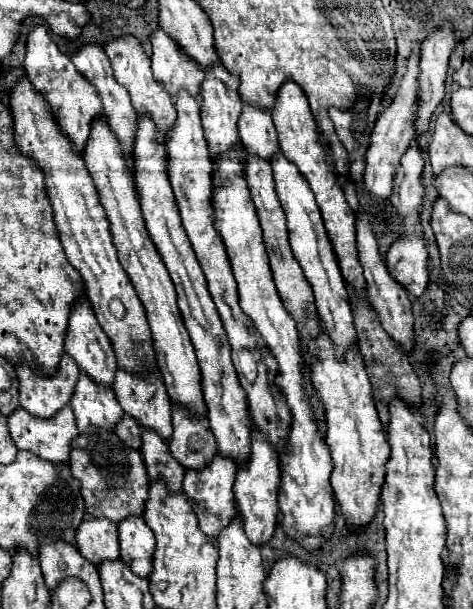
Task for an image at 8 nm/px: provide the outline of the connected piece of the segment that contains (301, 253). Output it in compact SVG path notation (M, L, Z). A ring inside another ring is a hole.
M281 151L271 159L271 167L273 167L273 177L275 177L275 191L287 215L289 241L293 247L293 255L299 261L307 281L313 287L317 315L319 319L323 319L323 325L327 327L327 333L331 335L339 355L343 355L343 351L347 351L347 347L355 343L355 327L353 327L351 309L347 303L347 285L339 271L339 263L337 263L333 245L329 241L329 235L325 231L321 211L313 199L313 191L309 189L307 179L297 171L297 167L289 159L283 157Z

